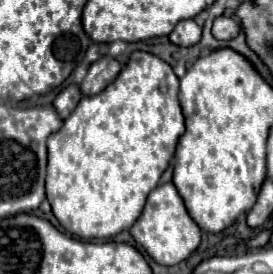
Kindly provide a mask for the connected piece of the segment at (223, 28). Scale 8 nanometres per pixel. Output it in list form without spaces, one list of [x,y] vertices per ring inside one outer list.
[[[218,16],[214,20],[214,26],[212,26],[212,36],[216,40],[232,40],[240,34],[240,26],[236,20],[232,18],[226,18],[226,16]]]

